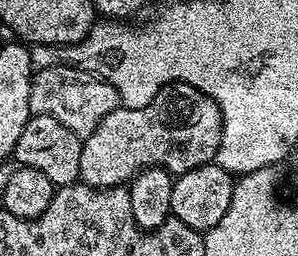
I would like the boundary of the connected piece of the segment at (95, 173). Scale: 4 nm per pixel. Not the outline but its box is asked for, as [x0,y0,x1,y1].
[78,83,222,187]

